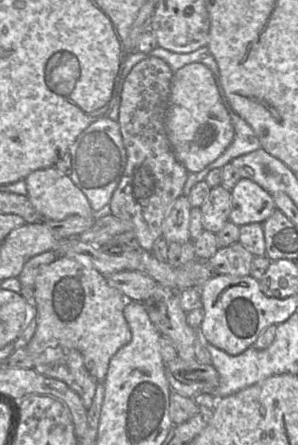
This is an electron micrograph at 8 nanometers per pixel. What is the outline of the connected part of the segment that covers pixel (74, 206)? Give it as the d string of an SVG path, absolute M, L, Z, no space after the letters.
M55 167L35 170L24 181L26 196L44 221L63 220L71 215L97 216L85 194Z

